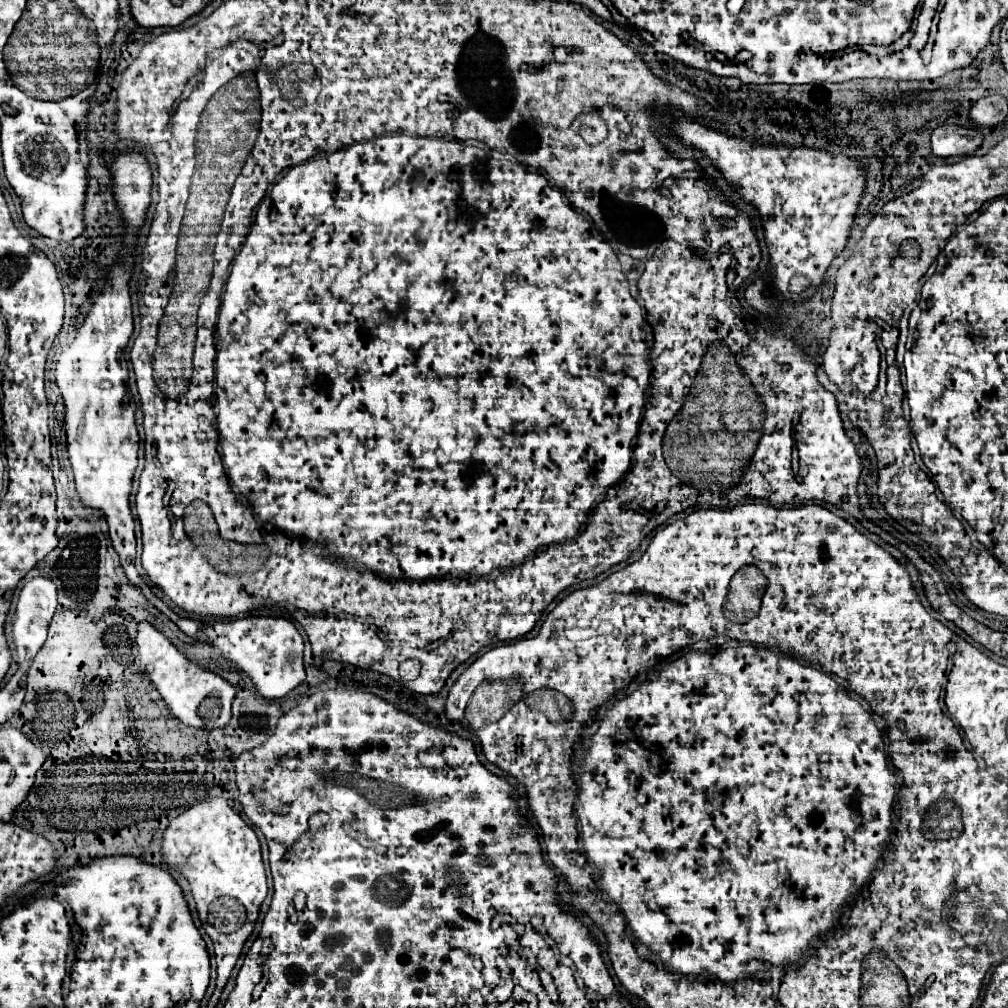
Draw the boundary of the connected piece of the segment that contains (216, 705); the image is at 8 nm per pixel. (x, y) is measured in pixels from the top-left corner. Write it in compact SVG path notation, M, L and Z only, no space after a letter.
M148 621L138 623L138 651L140 651L140 665L146 677L156 685L158 693L170 707L170 711L190 727L214 729L224 727L230 721L230 705L236 697L236 687L230 685L210 669L190 661L184 653L180 653L168 637L164 637L154 625Z

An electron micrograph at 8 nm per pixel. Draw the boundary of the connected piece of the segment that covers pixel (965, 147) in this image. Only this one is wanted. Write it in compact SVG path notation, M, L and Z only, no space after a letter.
M942 125L932 133L932 151L938 157L952 155L970 155L982 145L982 133L970 127L958 125Z

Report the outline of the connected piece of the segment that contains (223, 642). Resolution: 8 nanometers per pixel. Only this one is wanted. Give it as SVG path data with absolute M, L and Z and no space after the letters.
M252 615L234 621L216 621L206 627L206 637L232 663L240 665L240 669L254 681L256 689L266 699L284 697L306 677L302 663L304 639L298 633L298 629L284 617Z

